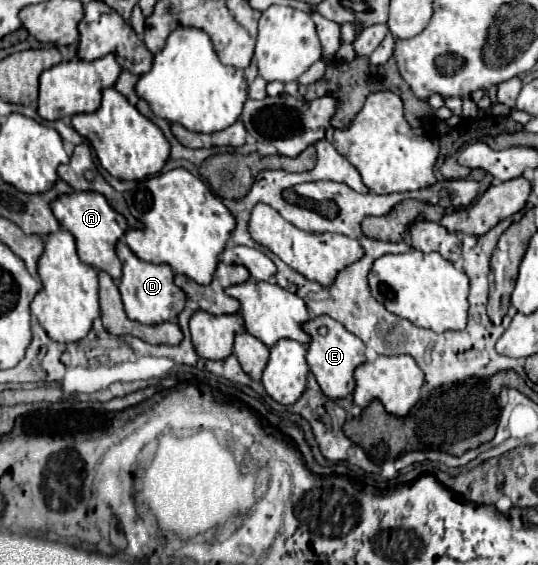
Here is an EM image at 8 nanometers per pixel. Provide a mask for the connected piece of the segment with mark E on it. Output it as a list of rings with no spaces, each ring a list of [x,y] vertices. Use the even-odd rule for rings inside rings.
[[[312,317],[306,325],[304,331],[312,337],[306,361],[310,365],[310,371],[316,375],[316,381],[322,389],[322,393],[330,399],[350,399],[356,387],[354,381],[354,371],[358,365],[362,365],[366,361],[364,355],[364,343],[352,335],[350,331],[346,331],[338,321],[334,321],[332,317]]]

